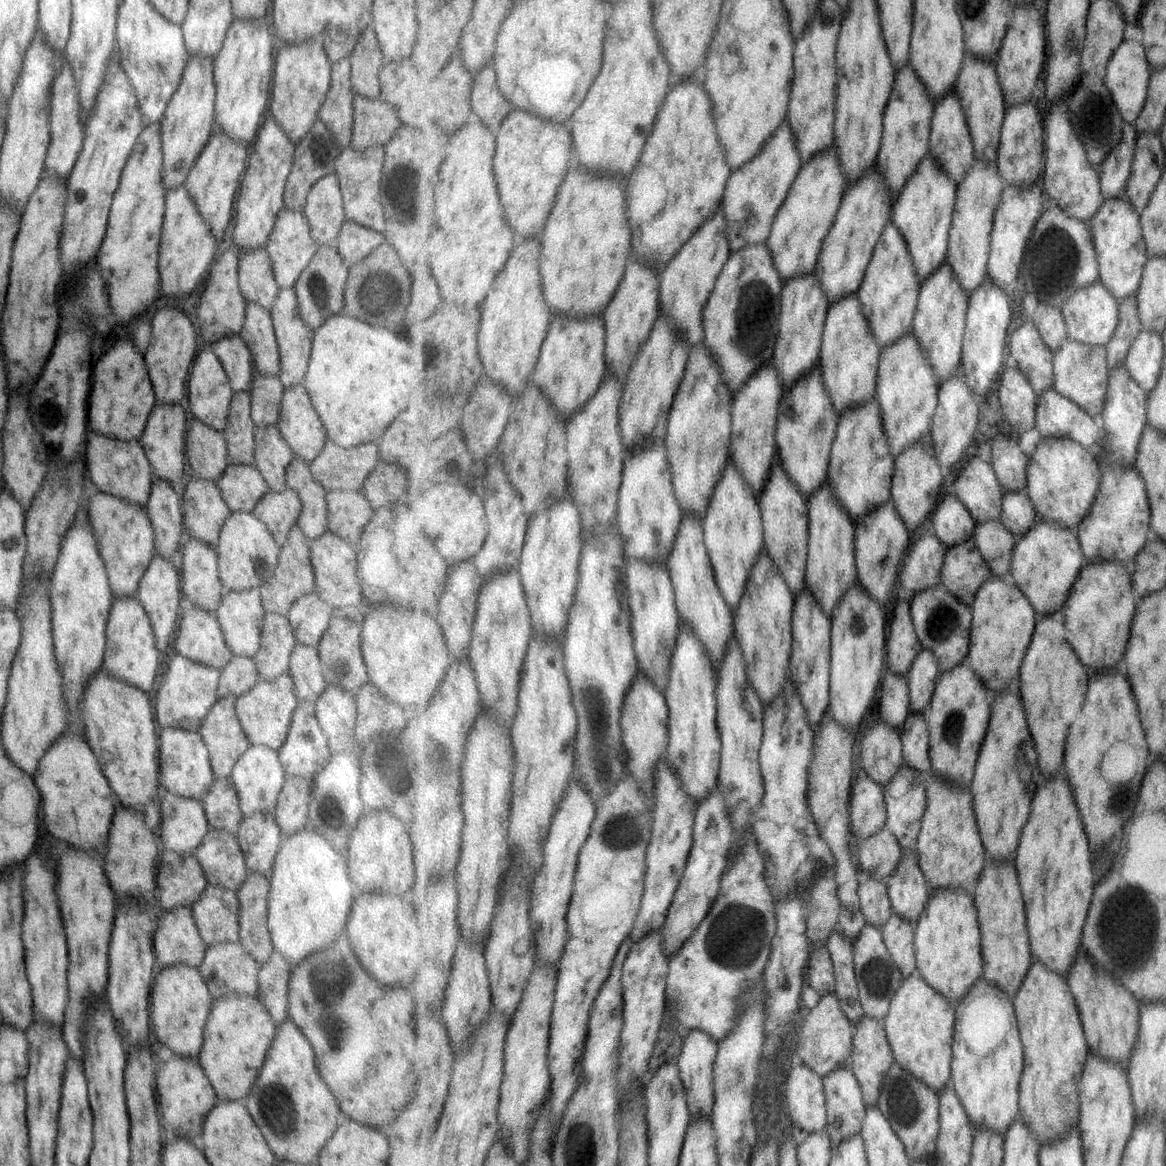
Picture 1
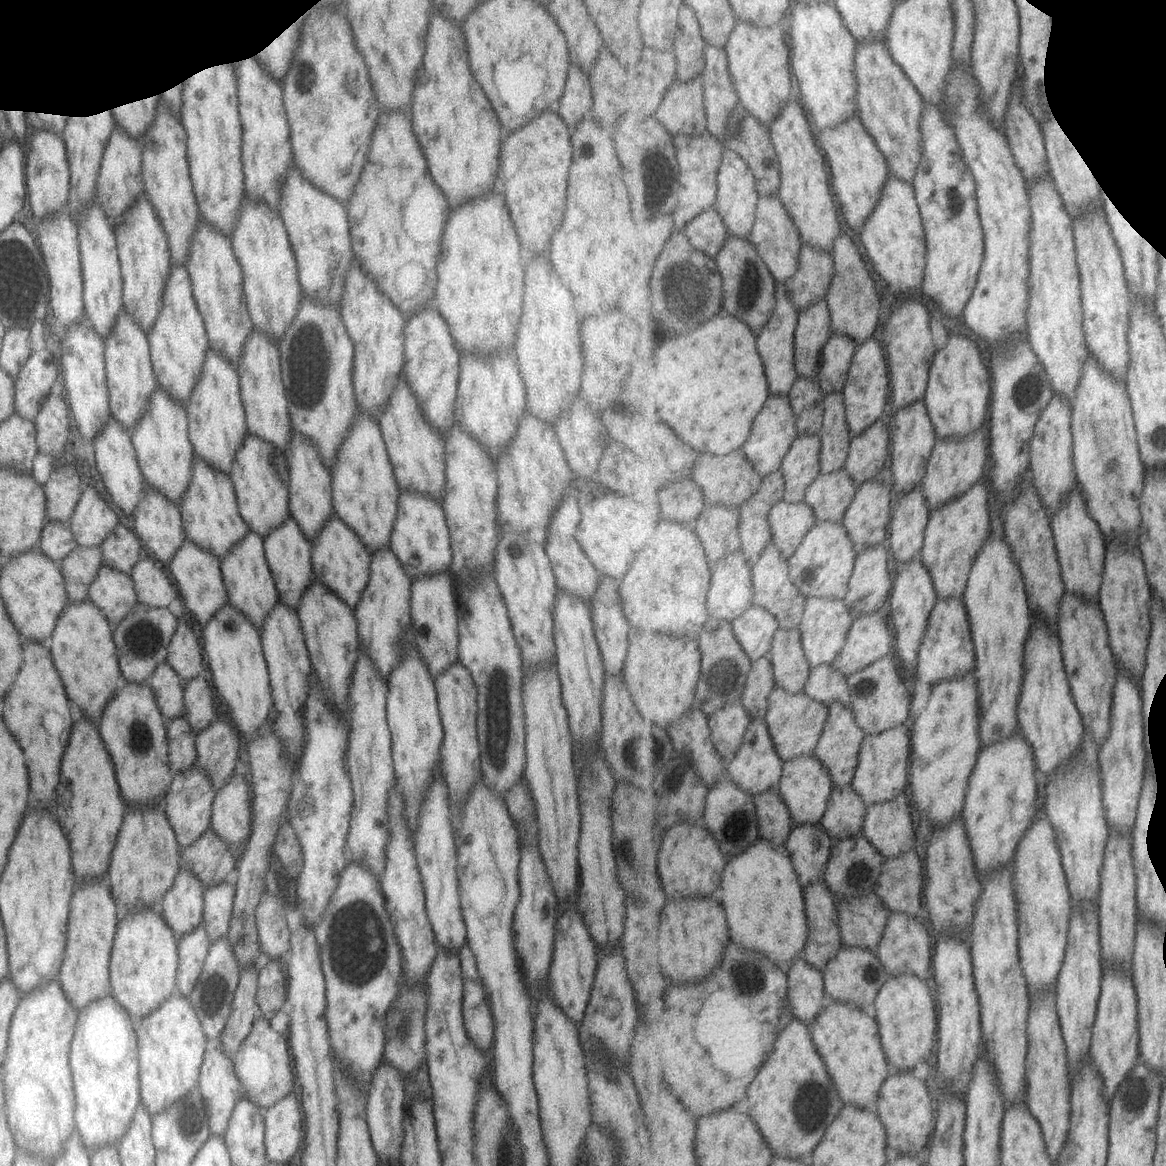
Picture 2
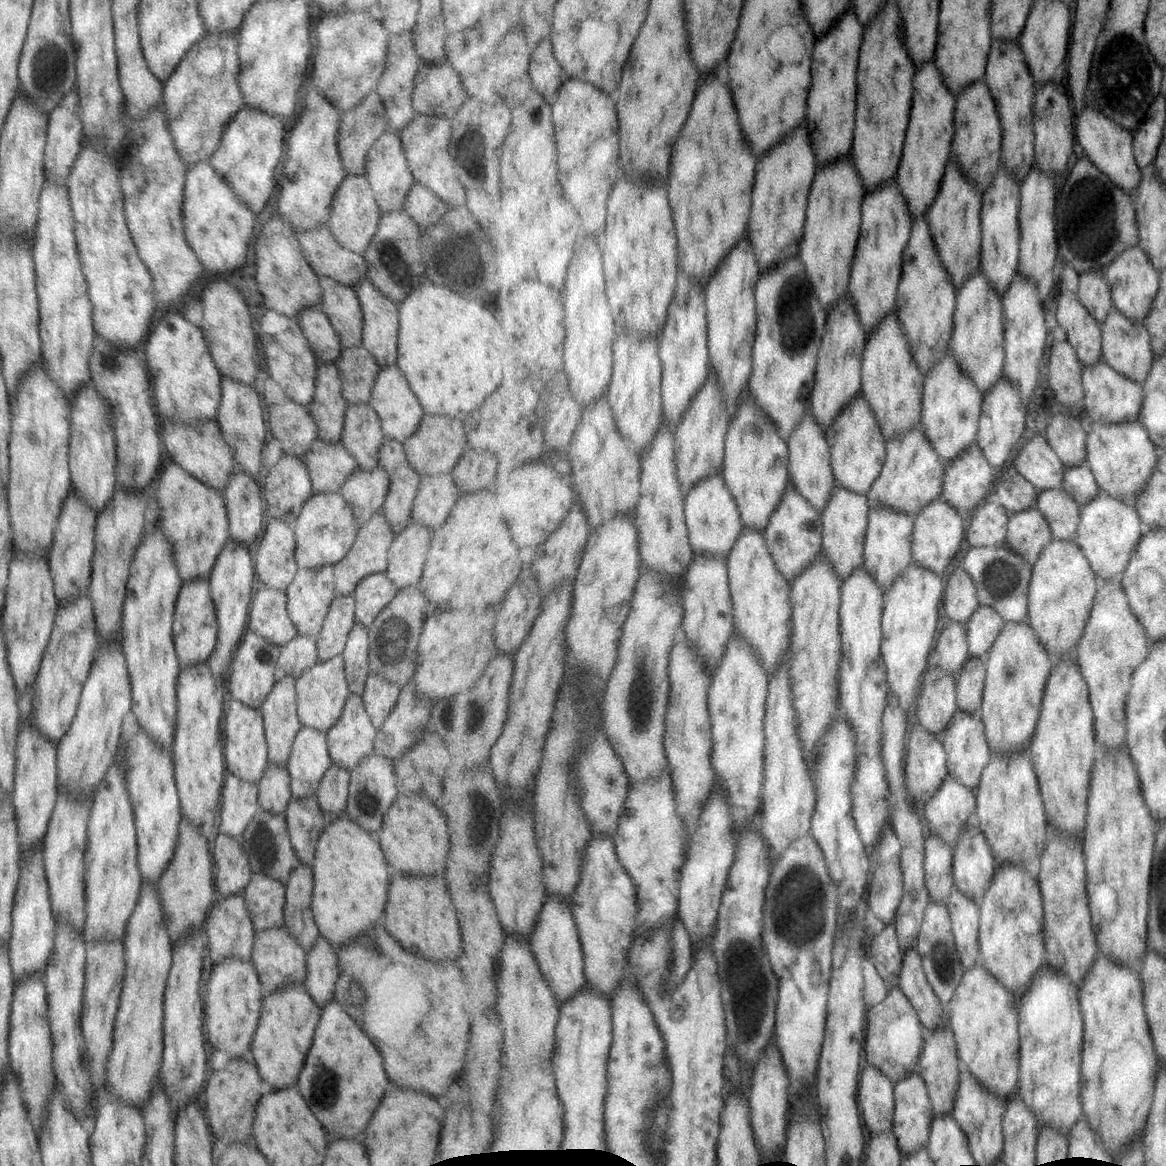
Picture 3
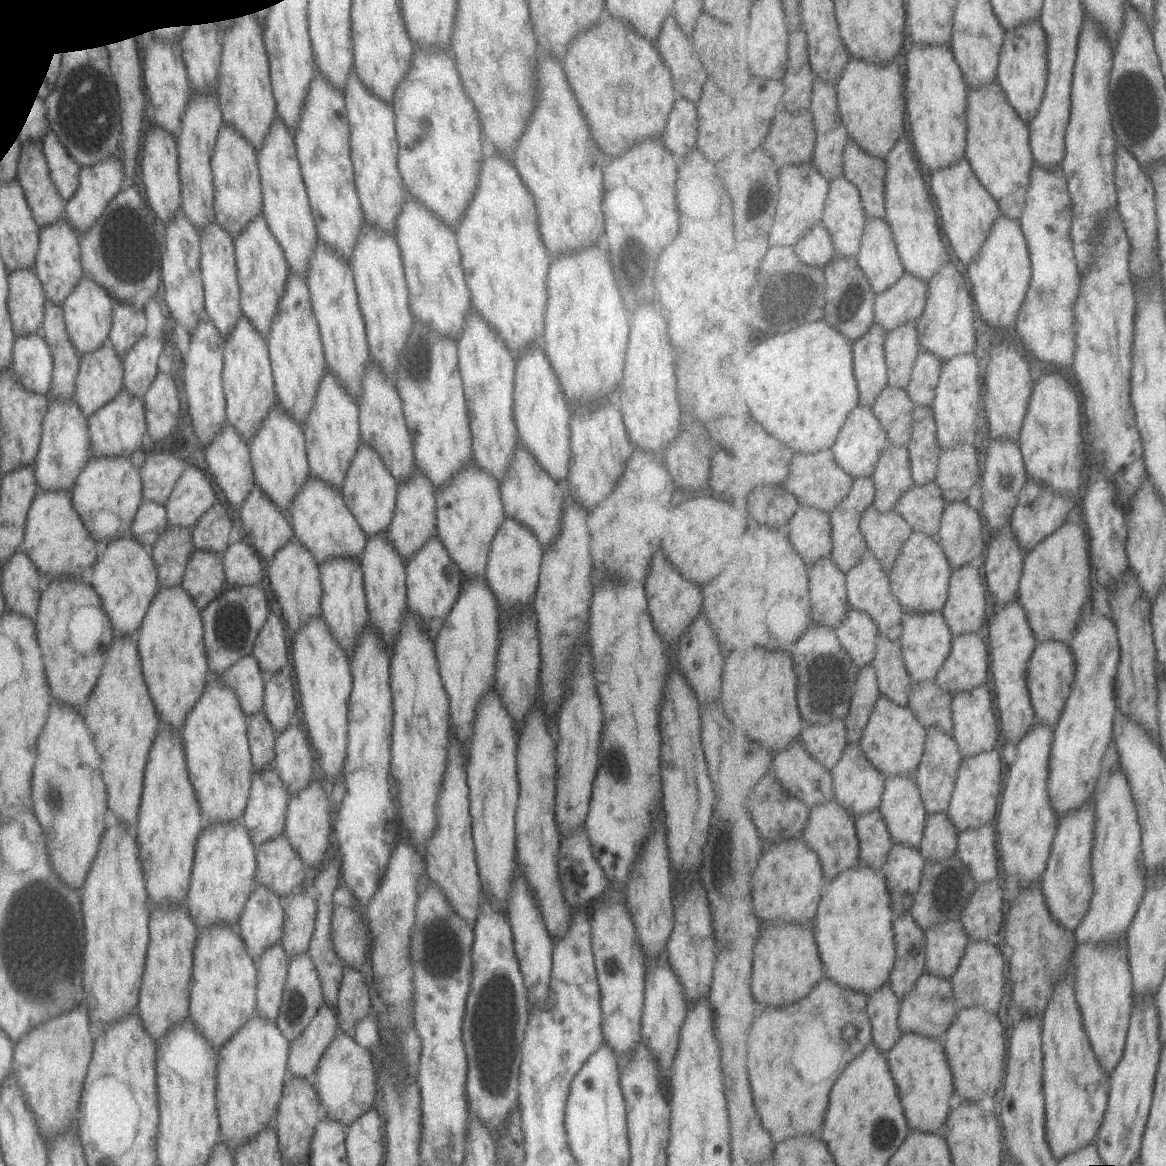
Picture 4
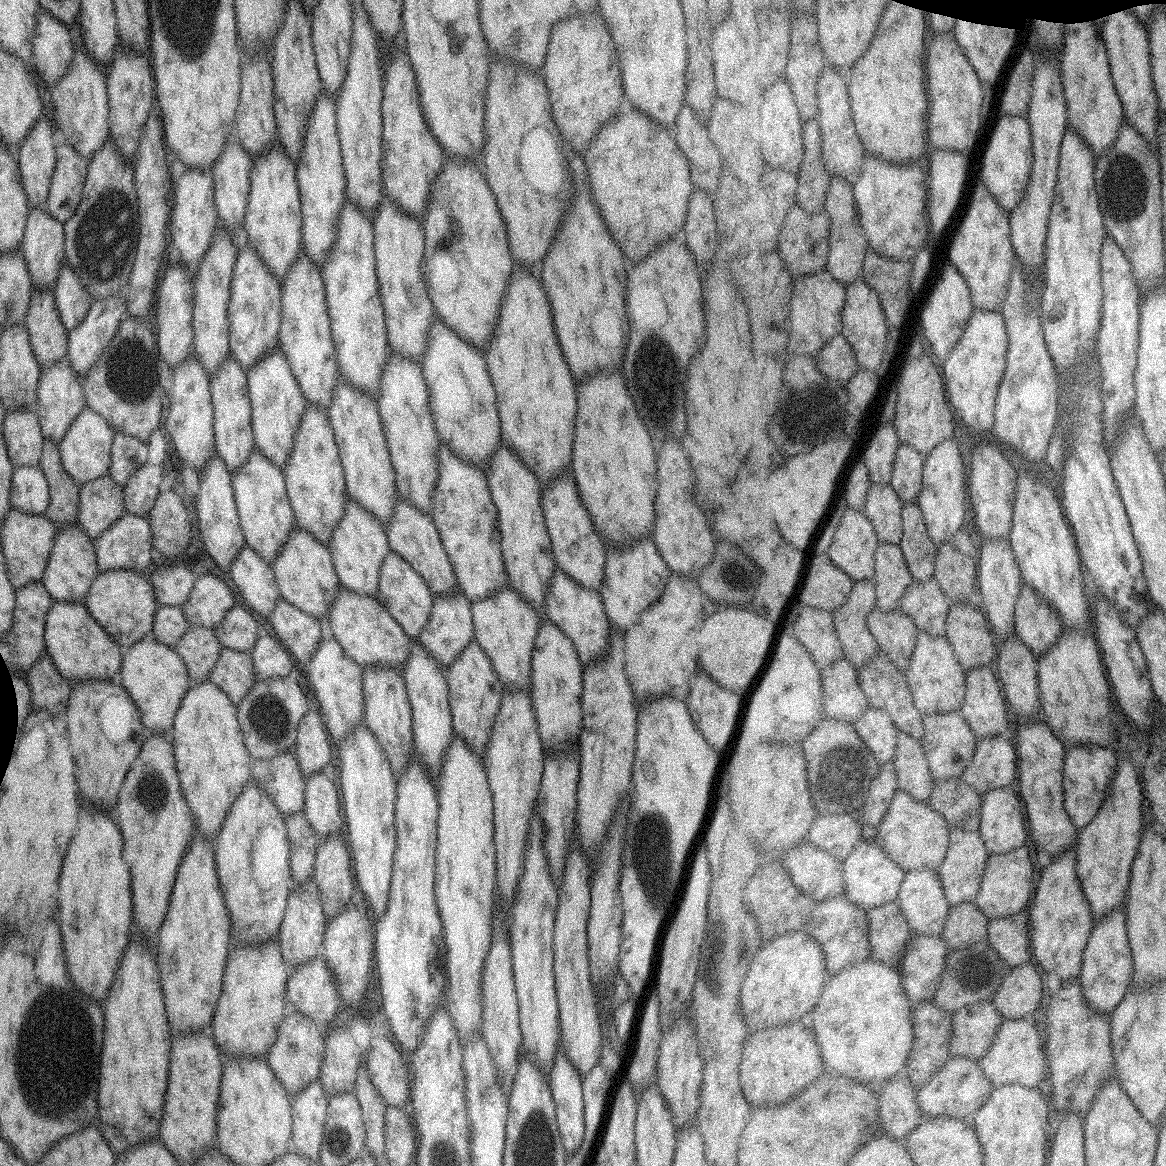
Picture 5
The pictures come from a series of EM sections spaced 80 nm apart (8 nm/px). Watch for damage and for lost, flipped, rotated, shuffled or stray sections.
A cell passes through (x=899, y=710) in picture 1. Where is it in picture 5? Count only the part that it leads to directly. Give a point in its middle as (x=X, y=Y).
(x=320, y=806)

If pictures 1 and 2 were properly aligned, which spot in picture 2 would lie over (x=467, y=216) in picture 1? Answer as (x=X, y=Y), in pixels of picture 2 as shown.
(x=594, y=207)

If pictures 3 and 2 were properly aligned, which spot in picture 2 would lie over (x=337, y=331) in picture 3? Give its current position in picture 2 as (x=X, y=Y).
(x=820, y=369)

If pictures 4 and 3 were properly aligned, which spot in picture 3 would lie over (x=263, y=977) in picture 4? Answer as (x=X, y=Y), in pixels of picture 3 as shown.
(x=972, y=936)

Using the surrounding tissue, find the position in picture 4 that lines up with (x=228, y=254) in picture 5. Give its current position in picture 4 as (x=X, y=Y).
(x=212, y=142)

